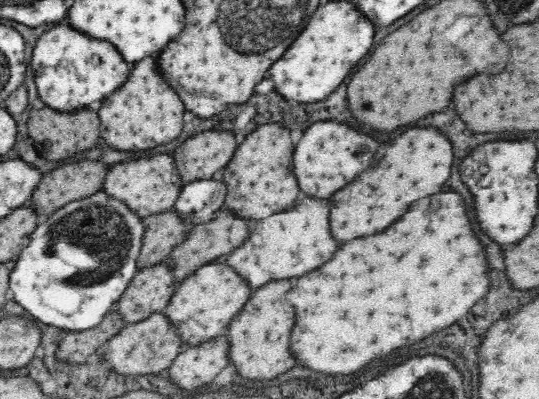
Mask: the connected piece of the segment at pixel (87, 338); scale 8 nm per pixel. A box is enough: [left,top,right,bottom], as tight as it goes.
[57,309,126,364]

